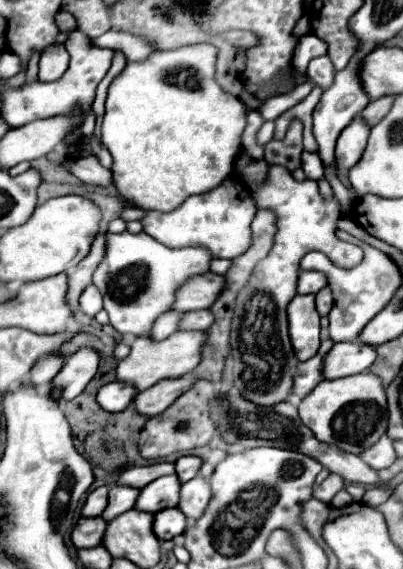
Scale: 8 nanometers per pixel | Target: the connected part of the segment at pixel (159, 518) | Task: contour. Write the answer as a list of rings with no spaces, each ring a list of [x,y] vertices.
[[[178,507],[158,511],[154,517],[154,533],[162,541],[180,535],[184,531],[184,527],[186,527],[186,517]]]

